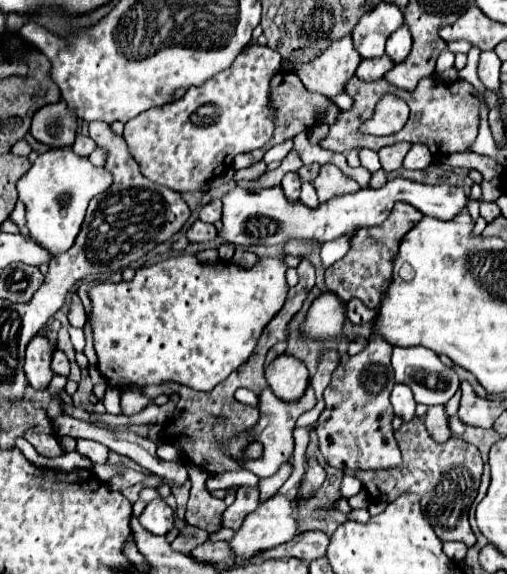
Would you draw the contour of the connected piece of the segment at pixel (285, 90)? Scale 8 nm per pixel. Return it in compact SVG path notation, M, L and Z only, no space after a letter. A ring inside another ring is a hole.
M277 72L271 78L271 94L273 94L273 106L277 106L277 130L273 132L271 142L265 147L252 152L255 161L262 160L264 153L272 146L281 144L281 142L285 142L289 138L295 138L301 130L307 130L307 128L311 128L311 126L315 126L319 122L333 124L337 114L339 114L339 108L335 108L329 98L305 90L301 80L291 72Z

